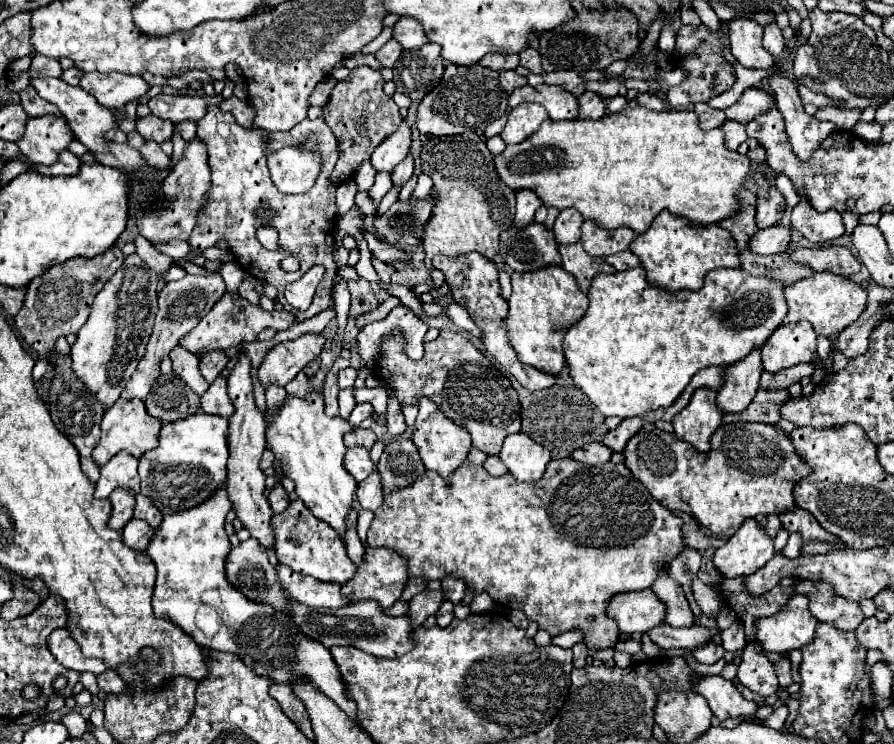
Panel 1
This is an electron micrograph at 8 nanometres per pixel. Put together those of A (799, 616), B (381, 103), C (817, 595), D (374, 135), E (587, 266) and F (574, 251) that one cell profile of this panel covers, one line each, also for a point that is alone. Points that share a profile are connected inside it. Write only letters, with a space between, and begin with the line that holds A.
A
B D
C
E F

